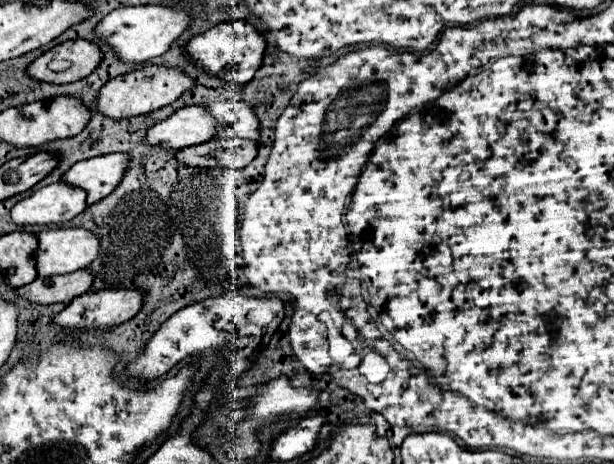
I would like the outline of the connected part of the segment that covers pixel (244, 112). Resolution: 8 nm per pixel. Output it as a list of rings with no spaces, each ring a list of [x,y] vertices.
[[[217,102],[207,106],[213,116],[217,118],[221,130],[219,130],[219,138],[259,138],[261,136],[261,128],[259,128],[259,120],[253,112],[253,106],[249,102]]]

